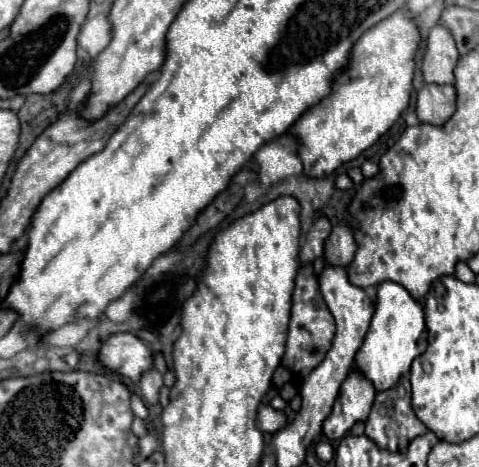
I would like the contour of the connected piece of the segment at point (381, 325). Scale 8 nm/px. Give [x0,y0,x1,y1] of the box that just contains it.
[354,281,428,391]

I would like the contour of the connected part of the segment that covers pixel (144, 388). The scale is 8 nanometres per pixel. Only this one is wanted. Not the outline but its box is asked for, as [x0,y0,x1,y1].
[138,369,164,405]

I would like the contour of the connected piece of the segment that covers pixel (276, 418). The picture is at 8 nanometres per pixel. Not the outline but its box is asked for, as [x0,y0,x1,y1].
[256,405,286,433]

